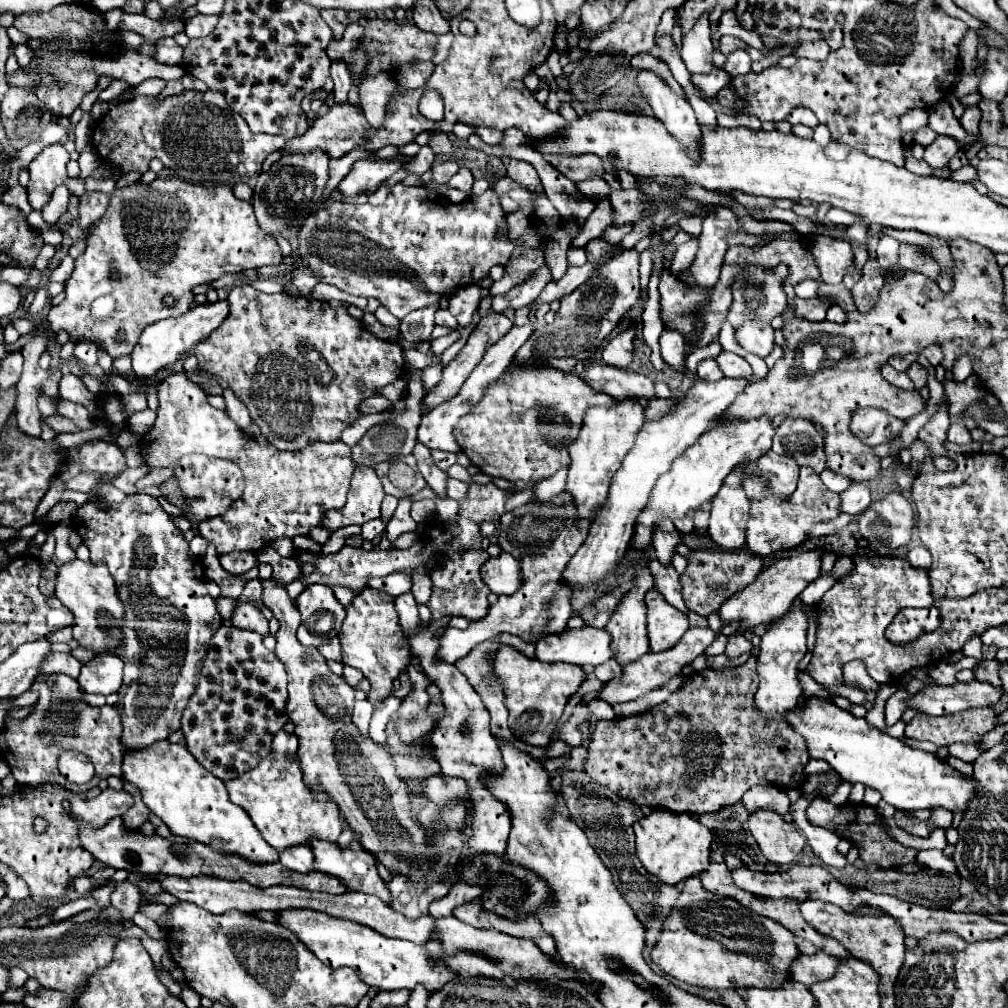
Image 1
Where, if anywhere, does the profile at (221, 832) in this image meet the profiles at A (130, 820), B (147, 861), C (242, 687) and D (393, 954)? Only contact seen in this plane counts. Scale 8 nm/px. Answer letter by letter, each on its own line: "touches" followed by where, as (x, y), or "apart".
A: touches (140, 795)
B: touches (223, 852)
C: touches (203, 765)
D: apart

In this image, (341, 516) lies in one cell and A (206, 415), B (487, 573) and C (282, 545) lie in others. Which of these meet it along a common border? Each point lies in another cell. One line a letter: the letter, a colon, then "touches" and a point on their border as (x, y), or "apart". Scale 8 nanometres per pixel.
A: touches (345, 499)
B: apart
C: apart

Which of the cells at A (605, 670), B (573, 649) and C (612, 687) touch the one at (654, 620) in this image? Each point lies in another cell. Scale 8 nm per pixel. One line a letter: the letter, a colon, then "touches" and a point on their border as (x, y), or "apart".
A: apart
B: apart
C: touches (672, 646)

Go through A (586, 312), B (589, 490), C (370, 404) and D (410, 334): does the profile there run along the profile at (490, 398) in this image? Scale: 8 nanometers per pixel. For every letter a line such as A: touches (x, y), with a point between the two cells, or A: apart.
A: touches (542, 367)
B: touches (586, 412)
C: apart
D: apart

